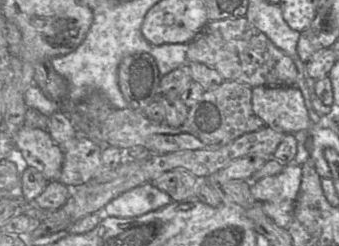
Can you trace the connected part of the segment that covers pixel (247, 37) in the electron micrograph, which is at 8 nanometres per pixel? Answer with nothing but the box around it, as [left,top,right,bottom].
[187,17,298,88]

